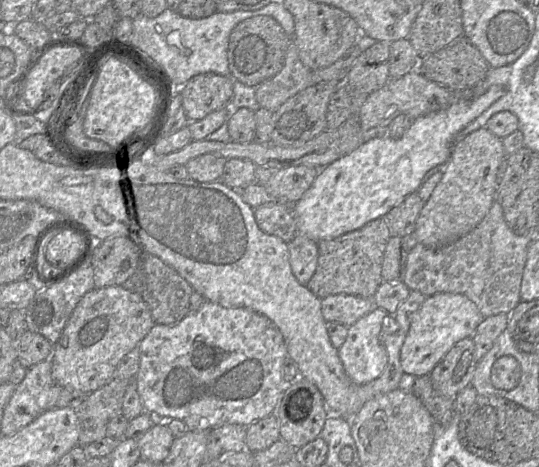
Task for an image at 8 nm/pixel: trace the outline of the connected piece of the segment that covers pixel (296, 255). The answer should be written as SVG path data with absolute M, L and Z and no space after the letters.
M297 234L288 243L289 262L292 273L297 281L307 286L317 268L318 262L318 243Z

